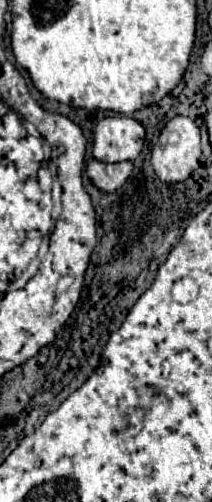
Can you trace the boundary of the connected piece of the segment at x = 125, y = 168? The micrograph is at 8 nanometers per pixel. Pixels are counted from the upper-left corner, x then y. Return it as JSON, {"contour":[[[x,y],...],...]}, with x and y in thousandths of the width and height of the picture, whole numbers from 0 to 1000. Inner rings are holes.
{"contour":[[[425,319],[406,327],[406,347],[434,367],[481,382],[547,382],[623,343],[623,323],[557,323],[557,327],[491,327],[462,319]]]}

